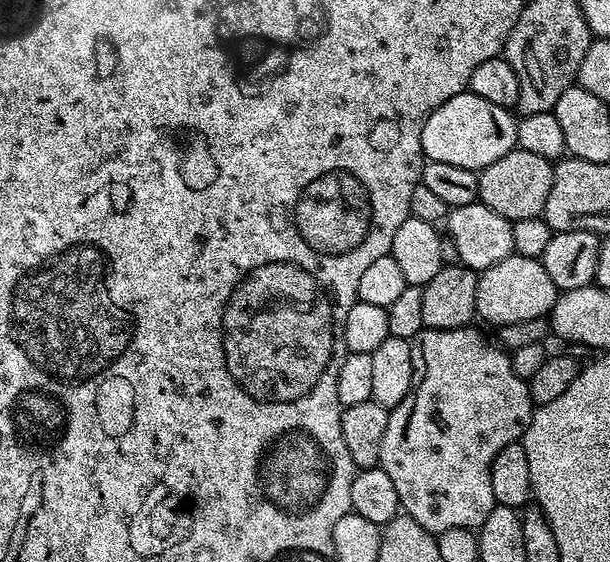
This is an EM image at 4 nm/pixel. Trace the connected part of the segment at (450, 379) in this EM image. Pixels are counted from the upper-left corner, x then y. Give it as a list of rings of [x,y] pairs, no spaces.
[[[473,325],[459,329],[425,327],[414,339],[409,340],[413,384],[407,393],[407,397],[403,397],[403,401],[399,401],[399,405],[390,410],[387,433],[383,433],[379,466],[382,471],[387,473],[387,477],[391,477],[391,482],[395,484],[395,493],[399,493],[401,511],[415,521],[419,521],[419,525],[423,525],[423,529],[427,529],[432,535],[436,536],[443,533],[443,529],[463,529],[464,527],[479,529],[483,525],[483,521],[487,521],[487,513],[491,513],[491,509],[495,506],[491,493],[491,465],[495,461],[495,453],[499,453],[499,449],[520,440],[521,436],[525,434],[535,410],[535,404],[529,395],[528,382],[519,378],[515,369],[511,369],[510,352],[502,349],[496,342],[490,341],[488,343],[485,340],[484,333],[476,331],[475,328],[476,326]]]

